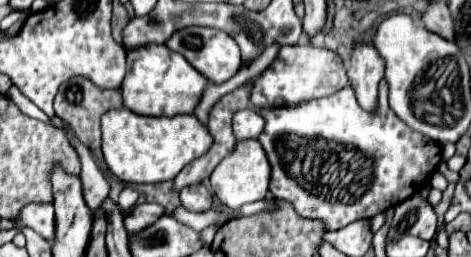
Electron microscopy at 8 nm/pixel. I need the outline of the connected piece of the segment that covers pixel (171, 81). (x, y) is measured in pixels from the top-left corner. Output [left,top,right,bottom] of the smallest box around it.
[119,43,209,117]

